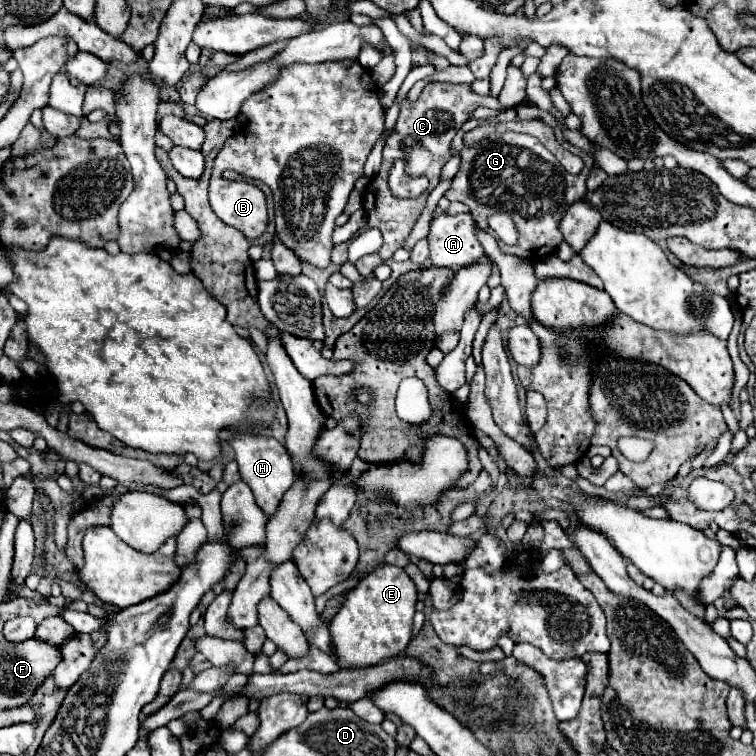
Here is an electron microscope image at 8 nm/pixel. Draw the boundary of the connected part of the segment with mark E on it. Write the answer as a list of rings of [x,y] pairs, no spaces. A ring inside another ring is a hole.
[[[380,564],[346,594],[338,614],[330,622],[334,650],[340,668],[366,668],[384,658],[400,654],[412,640],[412,618],[416,612],[418,590],[404,568]]]

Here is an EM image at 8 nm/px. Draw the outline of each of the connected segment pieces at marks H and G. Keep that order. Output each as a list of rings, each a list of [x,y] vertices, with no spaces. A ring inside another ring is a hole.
[[[232,430],[232,438],[230,438],[230,446],[236,452],[236,462],[238,462],[238,470],[240,470],[240,478],[252,488],[256,504],[270,516],[284,492],[294,484],[294,466],[292,460],[286,452],[286,448],[276,440],[276,438],[266,438],[262,434],[250,434],[250,432],[236,432]]]
[[[468,122],[452,140],[452,152],[462,156],[462,164],[452,180],[450,190],[446,192],[446,198],[464,202],[470,208],[476,224],[498,240],[502,252],[530,262],[550,256],[562,242],[562,234],[558,230],[560,218],[574,200],[586,196],[586,178],[590,168],[586,166],[580,174],[568,174],[554,154],[548,152],[536,138],[518,132],[496,134],[492,140],[486,138],[466,146],[462,132],[468,130],[472,130],[472,122]],[[496,212],[504,212],[514,220],[518,230],[518,244],[504,244],[488,226],[488,216]]]

